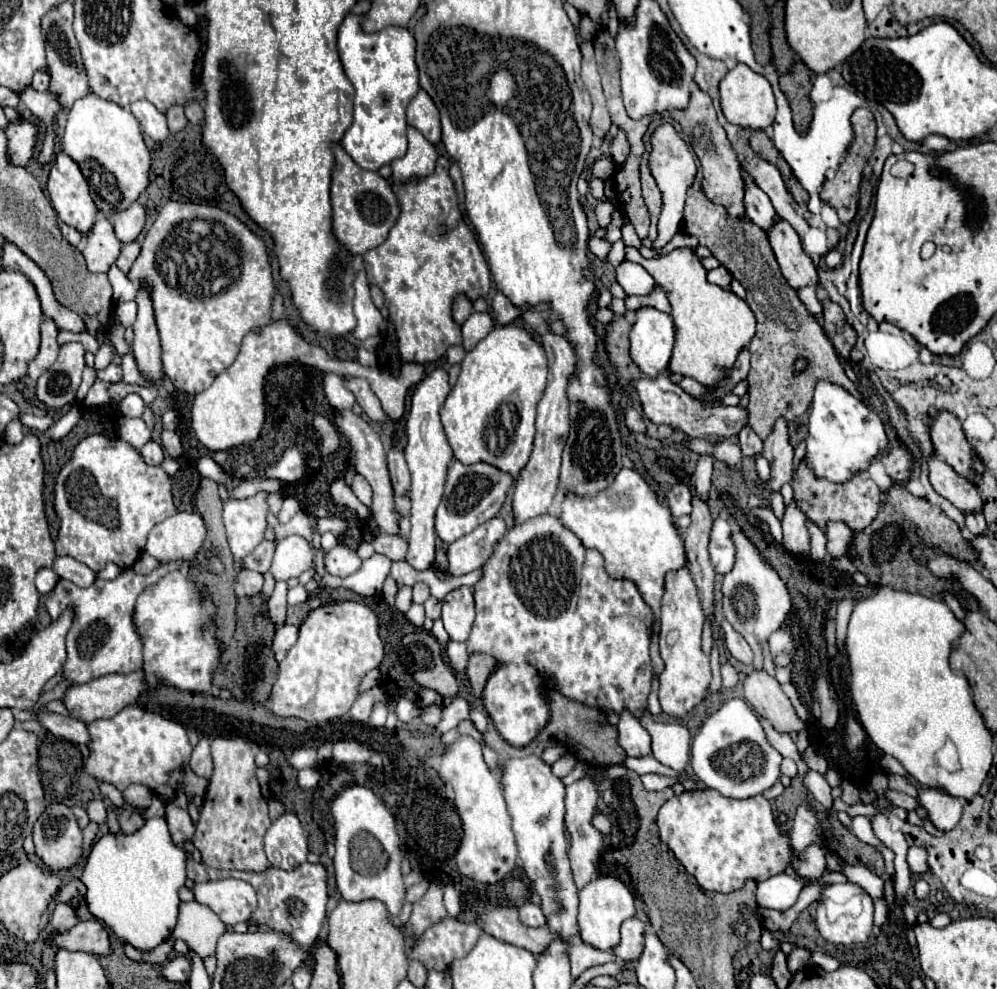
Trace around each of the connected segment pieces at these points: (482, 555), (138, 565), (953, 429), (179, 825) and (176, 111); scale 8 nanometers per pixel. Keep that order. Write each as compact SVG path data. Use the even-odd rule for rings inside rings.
M492 518L478 526L474 532L458 538L448 550L448 572L452 576L462 576L484 566L492 556L492 550L500 538L506 534L506 524L502 518Z
M143 552L140 558L135 562L132 569L140 574L149 574L152 570L159 567L159 565L159 561L148 555L146 552Z
M946 410L936 412L930 424L930 438L934 444L934 454L952 466L960 476L972 480L974 450L962 432L960 420Z
M126 706L114 718L90 722L88 732L90 732L90 756L84 762L88 774L98 782L116 786L118 790L124 790L130 784L144 784L154 794L164 796L166 822L172 840L178 846L182 846L184 840L190 840L194 836L194 826L188 816L188 810L182 810L168 800L168 796L174 794L174 790L168 786L170 772L180 768L182 764L188 764L192 752L184 726L160 713L142 710L140 706Z
M172 106L172 108L168 110L166 118L168 118L168 128L170 128L170 132L180 132L180 130L188 124L182 106Z

